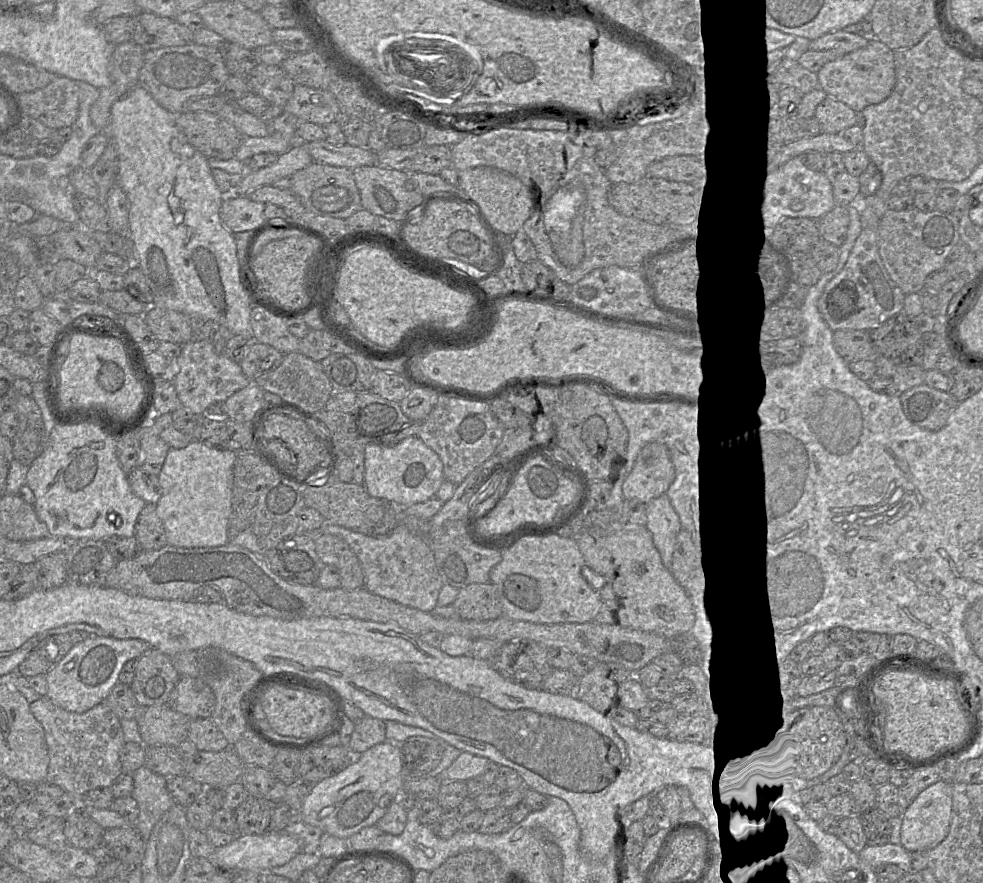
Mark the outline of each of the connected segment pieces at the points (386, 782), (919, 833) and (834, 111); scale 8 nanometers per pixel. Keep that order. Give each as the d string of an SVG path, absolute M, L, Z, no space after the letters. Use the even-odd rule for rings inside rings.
M385 741L360 755L353 755L352 760L344 770L315 783L310 793L303 800L299 813L305 822L319 827L323 833L348 839L362 828L377 825L391 804L398 801L403 793L404 782L400 746L397 743Z
M944 780L928 786L907 806L900 832L900 844L910 853L928 851L937 846L948 834L952 818L951 783Z
M827 96L818 105L815 118L821 125L823 133L842 134L844 130L858 123L858 114L847 104Z

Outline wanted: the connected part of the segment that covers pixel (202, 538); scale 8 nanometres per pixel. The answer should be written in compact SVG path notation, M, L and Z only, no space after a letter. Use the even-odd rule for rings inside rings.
M192 440L183 449L170 448L158 475L162 495L156 504L167 543L176 547L218 547L229 543L234 464L237 454Z

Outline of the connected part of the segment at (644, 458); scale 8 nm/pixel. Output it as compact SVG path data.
M648 443L640 450L631 472L623 481L623 498L648 504L665 494L674 478L675 467L668 447L664 443Z

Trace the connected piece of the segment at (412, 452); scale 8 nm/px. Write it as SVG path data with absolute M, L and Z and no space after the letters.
M409 436L393 446L369 443L364 449L364 488L377 499L386 500L398 508L426 502L436 496L445 481L443 464L435 451L428 447L418 436Z

